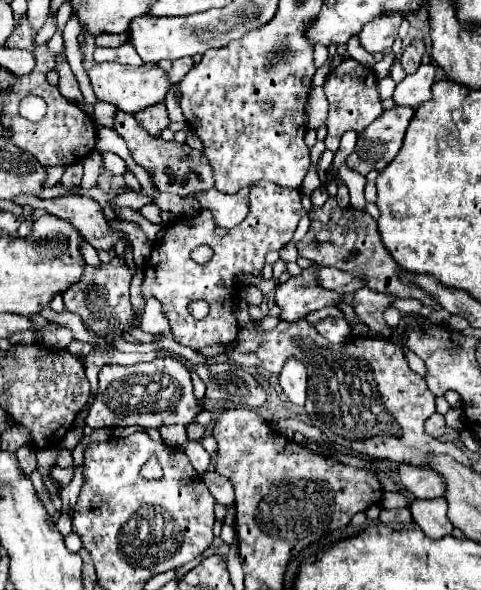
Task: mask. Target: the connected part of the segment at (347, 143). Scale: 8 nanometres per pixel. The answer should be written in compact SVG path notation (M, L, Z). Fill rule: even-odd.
M347 132L347 134L341 138L341 146L339 146L339 150L335 152L335 158L333 158L333 162L331 162L331 170L329 170L329 172L337 172L337 170L339 170L339 166L345 162L345 158L353 152L355 140L357 140L357 134L355 134L355 132Z

